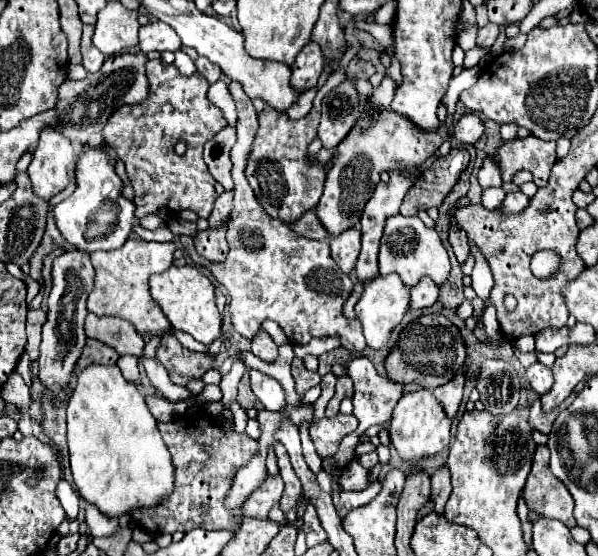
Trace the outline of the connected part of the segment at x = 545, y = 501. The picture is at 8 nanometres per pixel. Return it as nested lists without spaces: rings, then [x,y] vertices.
[[[537,446],[537,454],[533,456],[533,468],[523,490],[523,498],[529,510],[545,518],[561,520],[567,528],[573,528],[577,524],[573,518],[573,498],[569,498],[569,490],[565,490],[563,482],[553,478],[549,470],[547,446]]]

